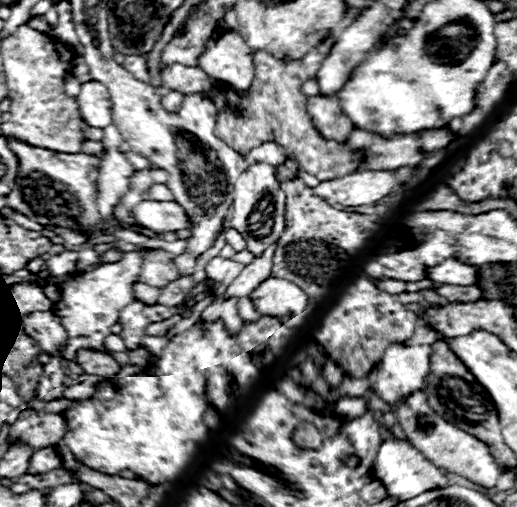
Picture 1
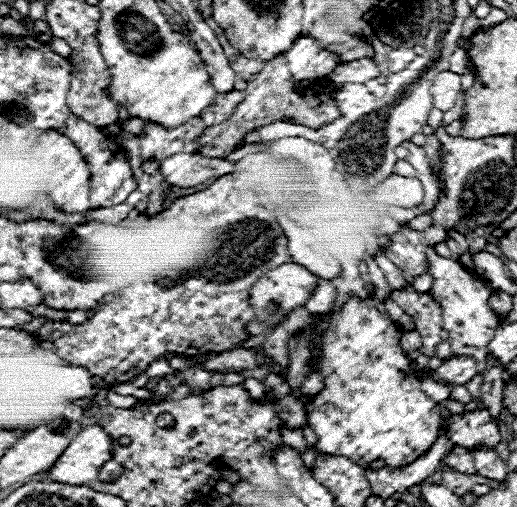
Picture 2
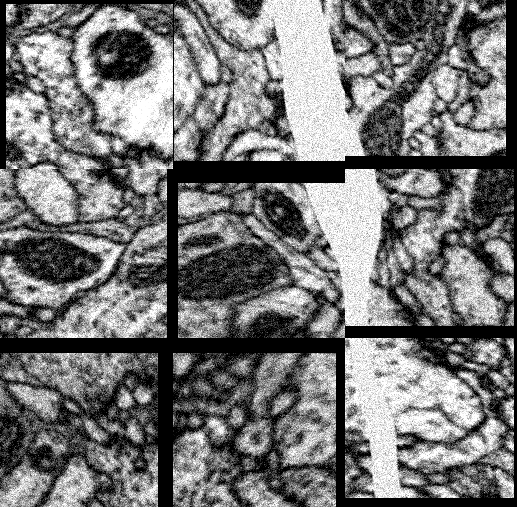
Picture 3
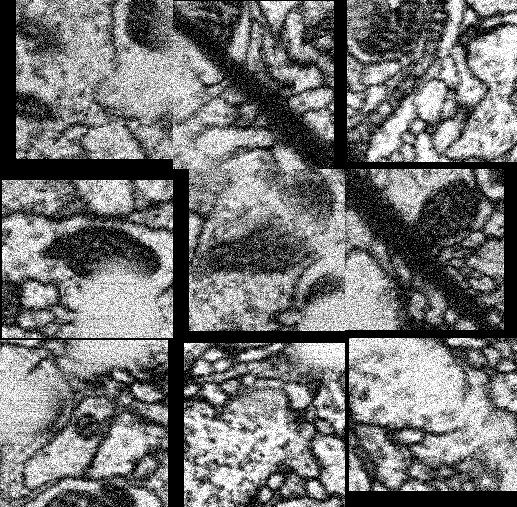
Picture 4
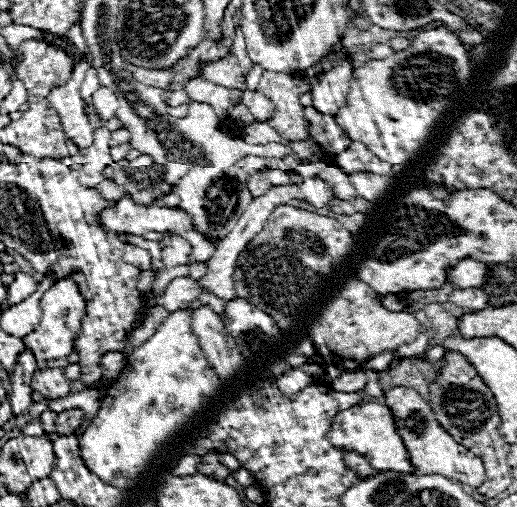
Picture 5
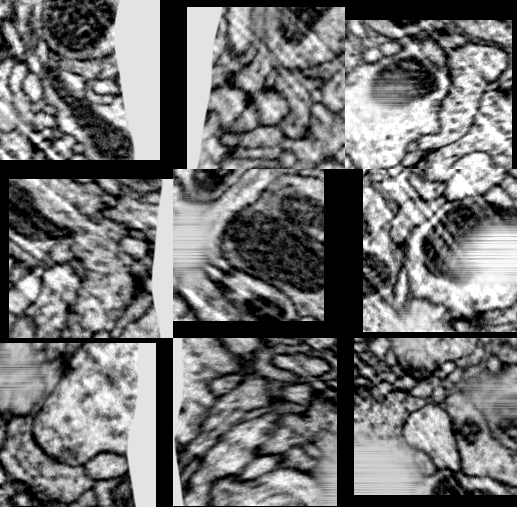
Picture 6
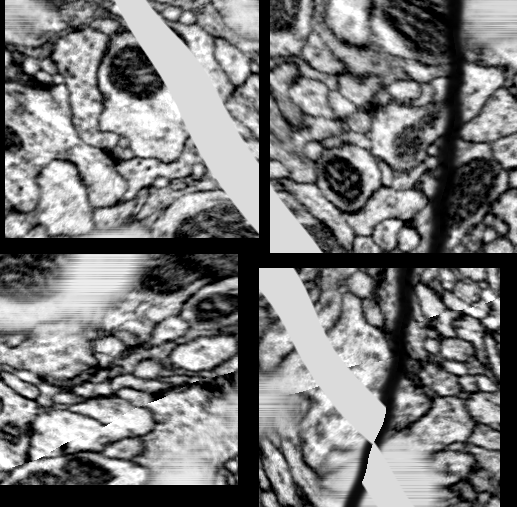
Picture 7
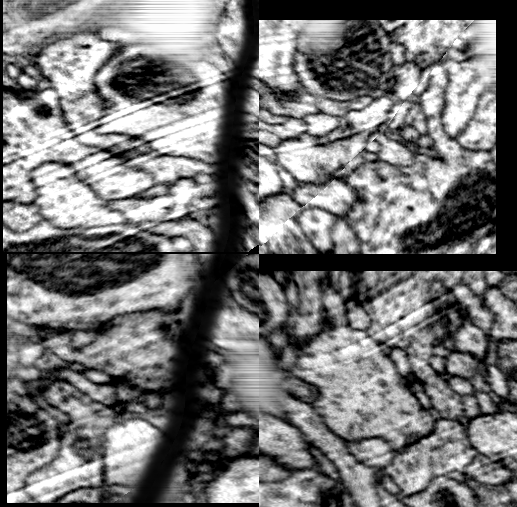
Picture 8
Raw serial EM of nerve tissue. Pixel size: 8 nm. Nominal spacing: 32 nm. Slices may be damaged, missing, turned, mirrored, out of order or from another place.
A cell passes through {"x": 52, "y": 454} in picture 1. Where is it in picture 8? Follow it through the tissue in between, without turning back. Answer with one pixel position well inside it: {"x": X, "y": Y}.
{"x": 487, "y": 472}

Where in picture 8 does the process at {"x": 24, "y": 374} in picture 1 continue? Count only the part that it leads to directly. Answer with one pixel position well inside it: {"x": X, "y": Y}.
{"x": 514, "y": 355}

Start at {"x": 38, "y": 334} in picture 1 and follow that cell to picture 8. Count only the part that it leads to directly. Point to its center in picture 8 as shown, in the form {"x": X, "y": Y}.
{"x": 510, "y": 326}

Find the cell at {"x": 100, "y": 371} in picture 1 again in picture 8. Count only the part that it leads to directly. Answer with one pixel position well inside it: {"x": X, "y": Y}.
{"x": 460, "y": 365}

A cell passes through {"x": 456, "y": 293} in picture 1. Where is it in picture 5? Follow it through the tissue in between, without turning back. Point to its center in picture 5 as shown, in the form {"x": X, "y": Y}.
{"x": 474, "y": 299}

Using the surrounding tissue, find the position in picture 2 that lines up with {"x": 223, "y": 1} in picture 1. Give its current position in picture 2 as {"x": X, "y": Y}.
{"x": 314, "y": 1}

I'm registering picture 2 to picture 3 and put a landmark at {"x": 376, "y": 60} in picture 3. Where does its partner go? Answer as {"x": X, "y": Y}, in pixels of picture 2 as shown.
{"x": 369, "y": 68}

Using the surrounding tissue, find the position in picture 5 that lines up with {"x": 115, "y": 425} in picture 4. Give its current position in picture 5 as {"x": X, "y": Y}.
{"x": 387, "y": 419}

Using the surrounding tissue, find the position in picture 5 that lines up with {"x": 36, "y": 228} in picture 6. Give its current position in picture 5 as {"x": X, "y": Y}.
{"x": 41, "y": 241}

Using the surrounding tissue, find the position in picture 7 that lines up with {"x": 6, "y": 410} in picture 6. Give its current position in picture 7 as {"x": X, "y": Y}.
{"x": 463, "y": 389}

